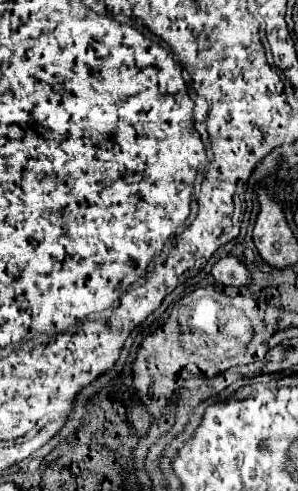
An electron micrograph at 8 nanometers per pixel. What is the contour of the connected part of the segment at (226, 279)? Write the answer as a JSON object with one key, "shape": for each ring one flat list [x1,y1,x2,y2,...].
{"shape":[[223,256,211,270,211,276,223,288,245,288,251,282,251,272,243,260,235,256]]}

